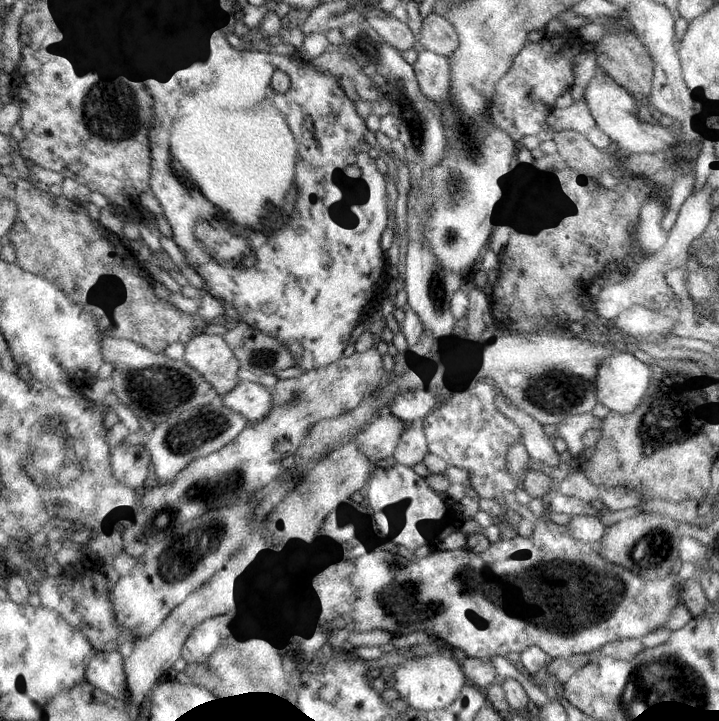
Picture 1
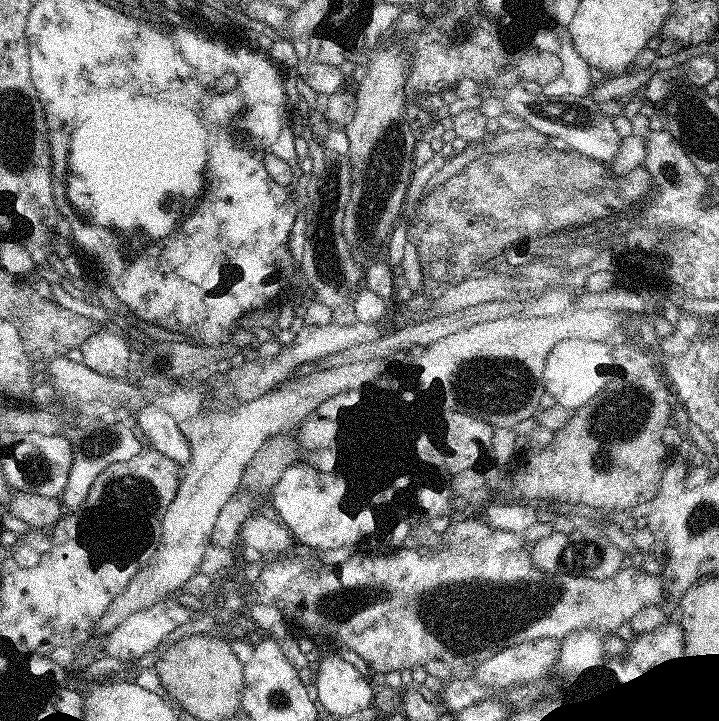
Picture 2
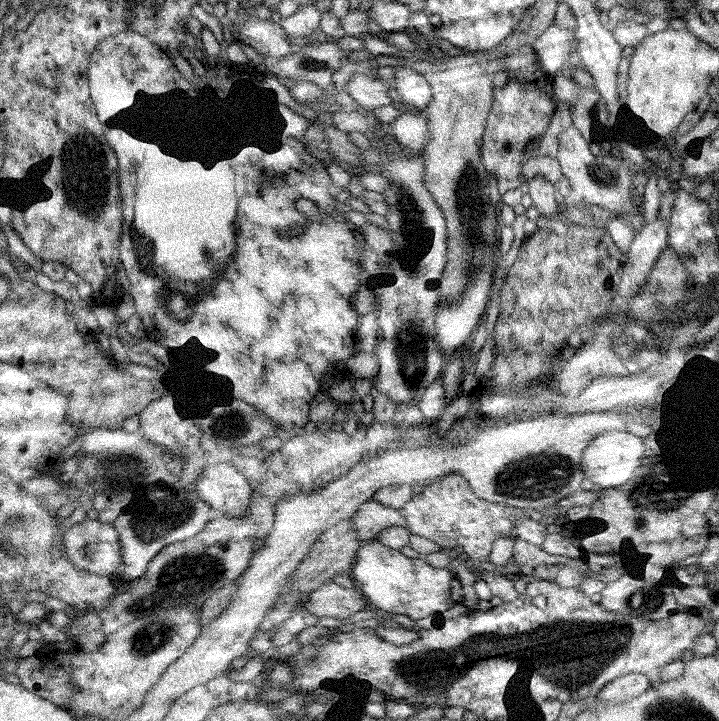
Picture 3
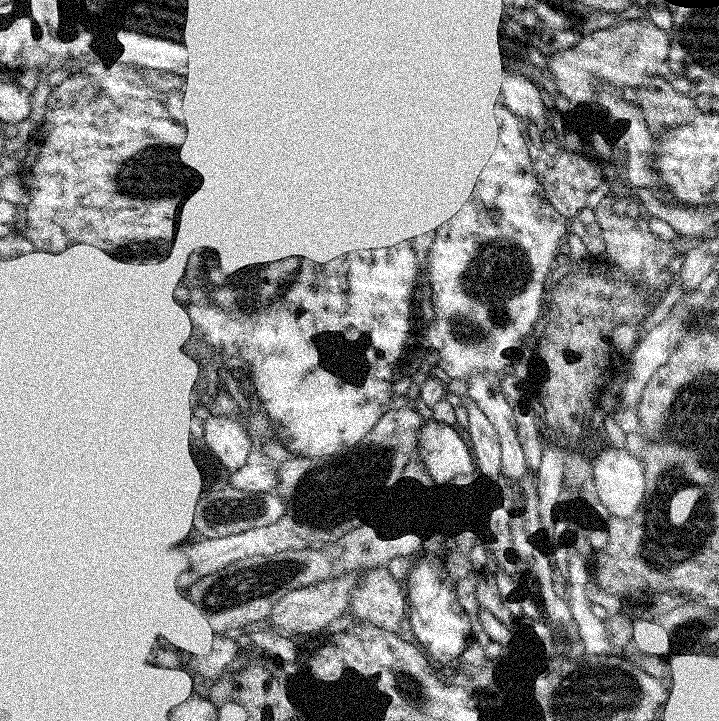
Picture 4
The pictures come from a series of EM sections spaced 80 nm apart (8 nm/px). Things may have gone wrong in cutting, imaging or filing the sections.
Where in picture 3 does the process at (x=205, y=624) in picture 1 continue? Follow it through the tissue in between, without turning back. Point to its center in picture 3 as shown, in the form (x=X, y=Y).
(x=190, y=709)

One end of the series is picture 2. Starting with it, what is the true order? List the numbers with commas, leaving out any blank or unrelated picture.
2, 3, 1, 4

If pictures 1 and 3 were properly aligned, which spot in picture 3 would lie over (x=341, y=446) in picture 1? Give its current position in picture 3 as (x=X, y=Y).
(x=322, y=530)

